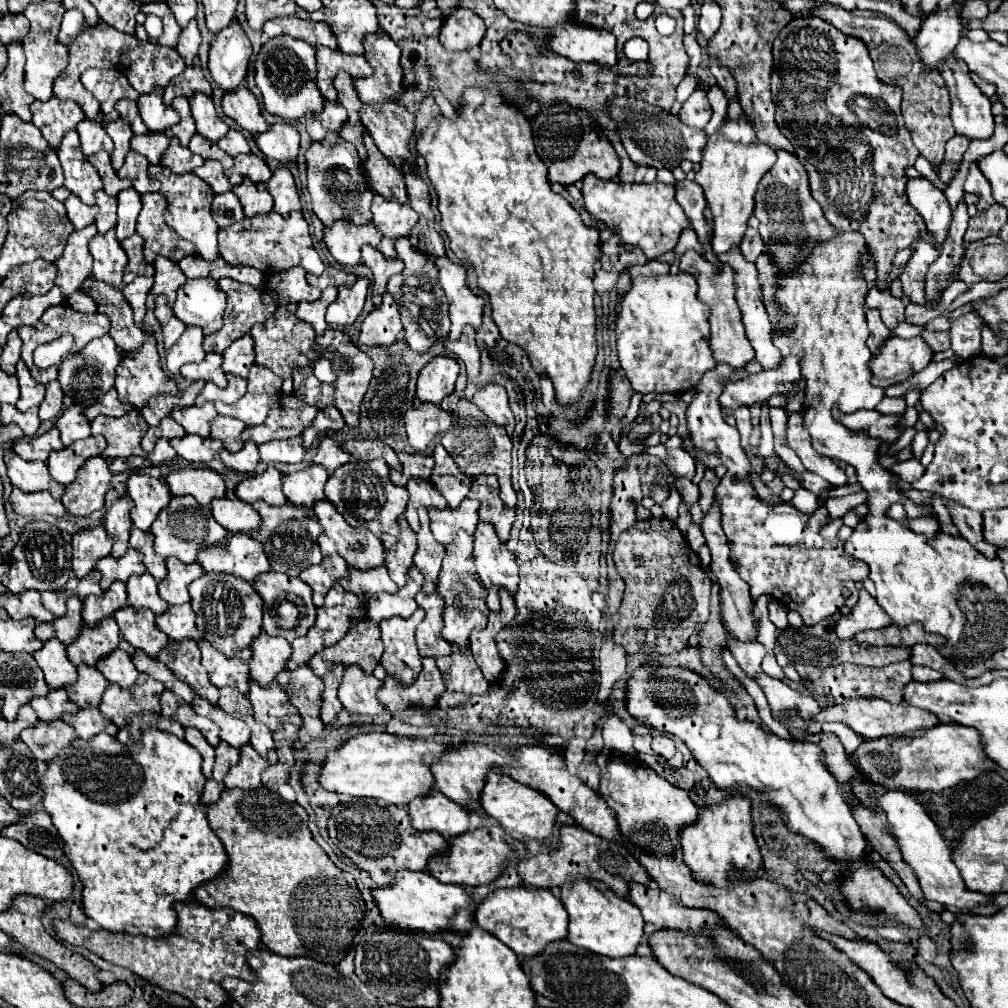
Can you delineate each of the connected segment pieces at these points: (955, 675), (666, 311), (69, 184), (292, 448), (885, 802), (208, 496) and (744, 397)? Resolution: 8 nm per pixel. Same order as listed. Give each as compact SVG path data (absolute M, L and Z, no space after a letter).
M913 645L913 647L911 647L911 657L909 657L909 661L911 661L913 665L925 665L925 667L931 667L931 669L943 673L945 679L960 684L966 685L969 682L977 682L978 679L967 679L963 677L961 673L957 672L955 665L953 665L951 661L947 661L947 659L939 653L937 647L931 647L931 645Z
M687 273L663 275L663 277L639 277L633 281L631 291L621 299L621 311L617 315L617 351L621 367L625 369L631 385L639 393L673 393L681 395L695 387L695 381L715 365L709 347L709 323L707 309L697 299L695 277Z
M75 131L63 137L63 145L59 145L57 155L65 173L63 187L69 189L87 205L95 205L95 193L103 189L103 183L95 173L95 167L83 157L79 149L79 135Z
M293 437L293 441L269 441L267 445L259 447L259 453L261 453L261 461L265 461L267 465L275 465L275 463L297 465L305 457L299 437Z
M857 769L857 777L853 777L851 783L855 785L855 795L863 801L863 805L867 805L873 811L883 811L885 813L887 825L889 825L891 833L895 835L895 839L899 843L899 849L901 849L901 855L903 855L905 863L917 875L917 881L919 881L919 887L925 895L925 899L933 899L933 901L939 901L943 905L951 905L951 907L967 909L967 911L975 905L989 903L987 895L969 891L965 887L965 883L959 875L959 869L955 867L955 863L951 859L949 843L939 835L937 825L925 813L925 809L921 807L915 793L905 791L905 789L885 789L883 785L869 781L867 775L861 769Z
M207 467L179 469L167 477L167 485L173 497L191 495L199 501L199 505L211 505L215 499L225 499L227 491L221 475Z
M785 357L779 369L761 371L727 385L727 389L719 397L721 411L725 415L733 415L741 407L751 407L755 403L763 405L771 395L779 391L779 387L789 387L785 383L799 383L799 379L799 359Z

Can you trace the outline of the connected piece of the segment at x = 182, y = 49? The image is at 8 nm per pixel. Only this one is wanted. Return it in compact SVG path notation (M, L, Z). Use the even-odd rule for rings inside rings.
M191 19L189 25L181 31L181 37L179 37L179 43L177 43L177 51L187 61L187 65L191 65L193 59L197 57L199 43L201 43L201 35L199 35L199 29L197 29L197 21Z

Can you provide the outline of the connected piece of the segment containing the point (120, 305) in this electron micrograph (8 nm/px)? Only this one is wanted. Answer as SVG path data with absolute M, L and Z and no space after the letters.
M89 277L83 285L83 291L93 297L99 305L99 313L107 315L111 321L109 335L117 343L117 347L123 353L135 353L147 339L147 335L135 325L131 307L127 301L123 301L121 289L111 289L109 285L103 285L101 281L95 281Z

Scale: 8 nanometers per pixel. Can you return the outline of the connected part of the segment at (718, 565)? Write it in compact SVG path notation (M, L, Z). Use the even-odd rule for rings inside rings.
M717 503L713 505L713 509L709 513L705 513L705 519L703 519L703 535L705 535L705 541L711 549L711 571L713 575L717 577L719 581L719 587L721 587L721 599L723 599L723 605L721 605L721 615L723 615L723 623L725 623L725 629L731 637L739 639L739 641L755 641L755 625L753 625L753 617L751 617L751 595L747 593L747 585L745 581L739 577L739 573L735 573L731 561L729 561L729 545L727 545L727 537L719 525L719 507Z

